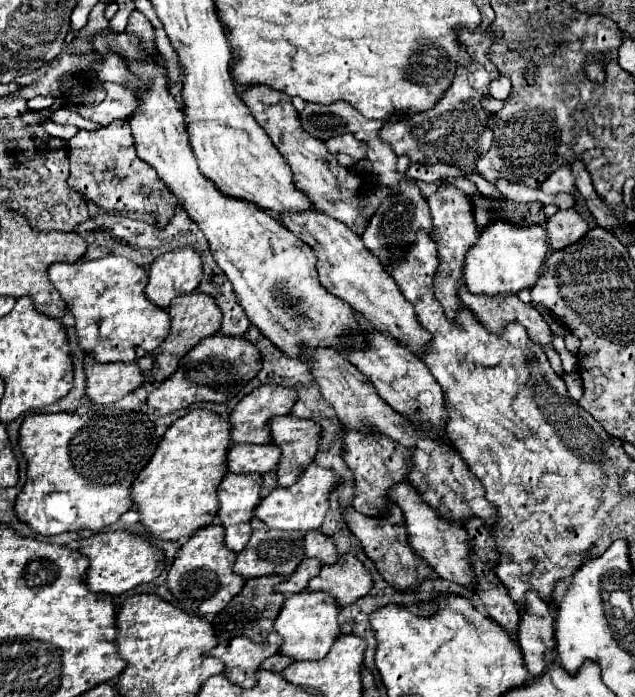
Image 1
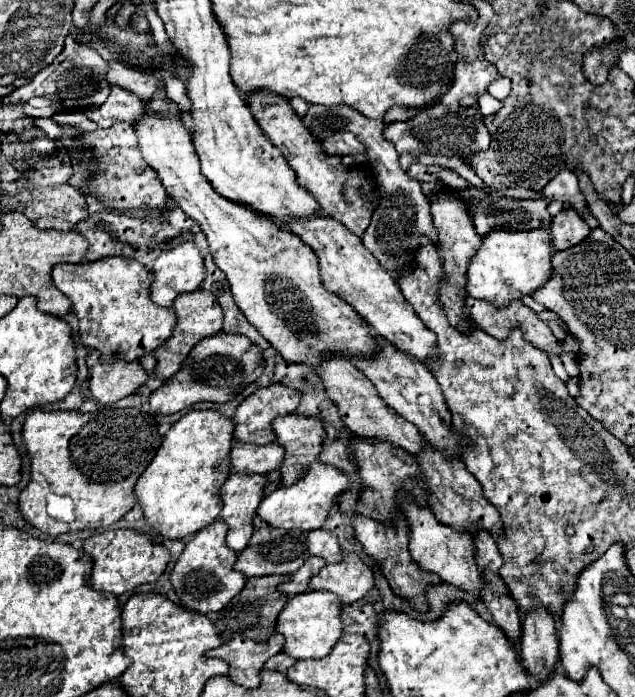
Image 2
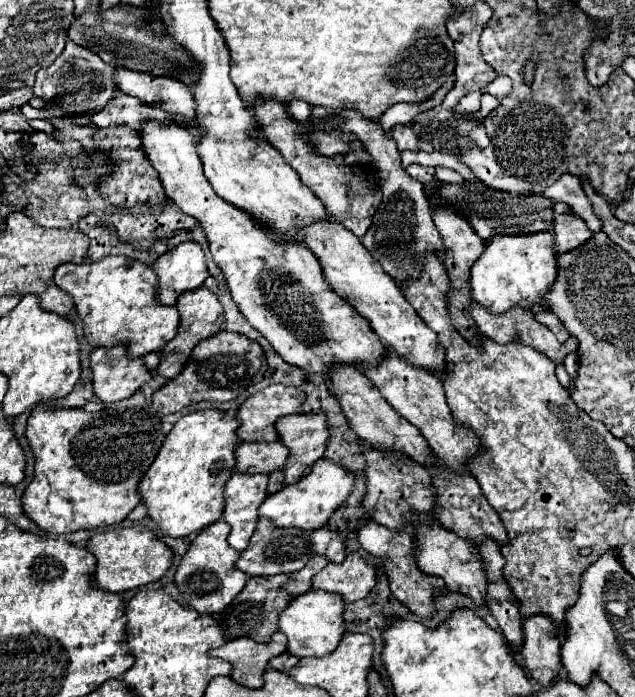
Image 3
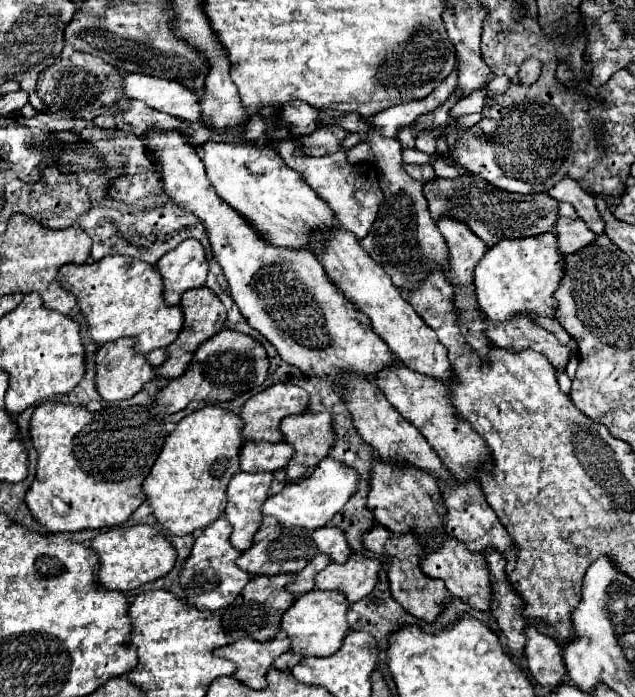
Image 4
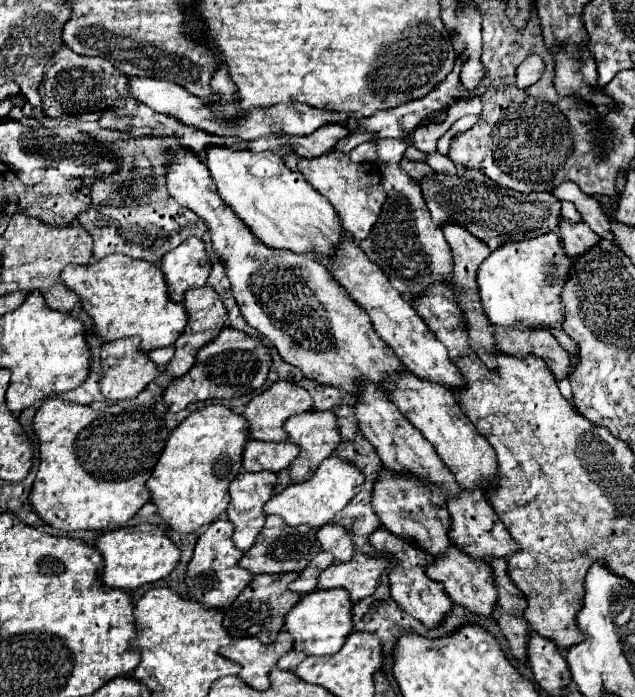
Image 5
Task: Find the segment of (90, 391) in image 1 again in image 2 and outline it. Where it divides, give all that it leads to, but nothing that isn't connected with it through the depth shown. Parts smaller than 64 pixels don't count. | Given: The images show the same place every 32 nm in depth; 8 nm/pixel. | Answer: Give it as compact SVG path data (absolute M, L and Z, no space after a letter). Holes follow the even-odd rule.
M138 360L134 362L88 362L88 384L90 394L100 404L118 402L124 396L134 394L140 386L146 384L148 374L140 366Z

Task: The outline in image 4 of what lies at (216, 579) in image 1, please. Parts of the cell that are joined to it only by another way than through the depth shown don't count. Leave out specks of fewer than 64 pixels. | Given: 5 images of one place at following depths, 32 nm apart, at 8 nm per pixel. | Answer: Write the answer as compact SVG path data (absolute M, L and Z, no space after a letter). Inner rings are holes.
M216 520L214 524L204 528L204 532L194 540L192 552L182 564L178 582L184 590L184 600L190 606L196 606L198 610L216 612L226 608L250 580L250 574L236 566L236 558L240 556L240 552L228 542L230 532L232 526L226 520Z

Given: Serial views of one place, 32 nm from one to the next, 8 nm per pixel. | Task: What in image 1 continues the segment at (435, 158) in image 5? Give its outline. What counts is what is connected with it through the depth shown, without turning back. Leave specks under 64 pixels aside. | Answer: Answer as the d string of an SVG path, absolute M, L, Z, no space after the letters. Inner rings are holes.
M454 177L445 178L445 181L454 184L457 188L460 188L467 195L476 194L478 192L476 186L468 179L460 179Z

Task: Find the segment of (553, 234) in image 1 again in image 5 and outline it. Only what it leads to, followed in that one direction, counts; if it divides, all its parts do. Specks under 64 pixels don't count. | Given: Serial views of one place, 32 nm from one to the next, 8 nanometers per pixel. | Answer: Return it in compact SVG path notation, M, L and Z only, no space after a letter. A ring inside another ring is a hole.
M562 218L558 224L558 230L562 238L562 248L568 256L578 256L580 252L586 252L588 248L592 248L596 240L600 240L600 236L594 234L584 222L570 222Z

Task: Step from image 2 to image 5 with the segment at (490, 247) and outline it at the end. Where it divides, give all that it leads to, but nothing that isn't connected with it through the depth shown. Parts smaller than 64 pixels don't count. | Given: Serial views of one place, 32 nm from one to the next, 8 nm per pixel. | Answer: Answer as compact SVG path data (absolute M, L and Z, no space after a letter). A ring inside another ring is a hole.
M554 232L542 234L538 238L532 238L532 240L524 240L524 242L504 242L504 244L500 244L480 264L478 274L476 274L480 304L486 312L486 316L490 318L490 322L502 324L502 326L524 324L524 326L530 326L530 328L542 328L542 324L550 324L554 328L560 328L562 308L564 308L562 302L560 302L560 288L564 286L564 280L568 276L570 262L572 262L570 256L566 256L566 252L562 252L562 248L560 248L560 236L554 234Z

